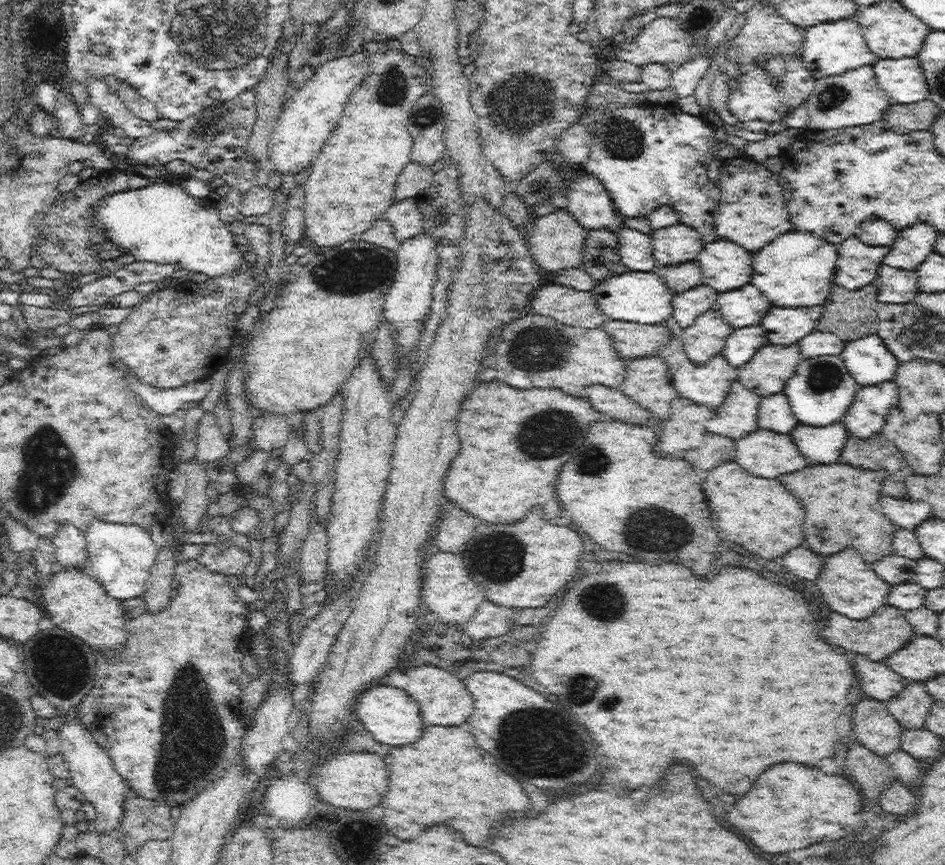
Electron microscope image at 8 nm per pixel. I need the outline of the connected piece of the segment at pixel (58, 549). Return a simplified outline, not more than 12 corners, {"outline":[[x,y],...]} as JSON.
{"outline":[[60,527],[53,541],[58,569],[85,571],[85,533]]}

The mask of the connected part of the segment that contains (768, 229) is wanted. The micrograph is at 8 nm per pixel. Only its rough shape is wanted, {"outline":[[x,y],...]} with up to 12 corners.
{"outline":[[726,160],[716,232],[760,250],[794,230],[779,176]]}

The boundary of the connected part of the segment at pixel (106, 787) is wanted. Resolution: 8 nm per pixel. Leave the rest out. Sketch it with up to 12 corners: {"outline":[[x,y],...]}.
{"outline":[[78,722],[60,728],[91,829],[114,834],[130,797],[104,748]]}

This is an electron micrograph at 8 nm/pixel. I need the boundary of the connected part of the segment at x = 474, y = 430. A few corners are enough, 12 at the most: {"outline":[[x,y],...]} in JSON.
{"outline":[[476,385],[446,496],[482,522],[562,506],[586,396]]}

